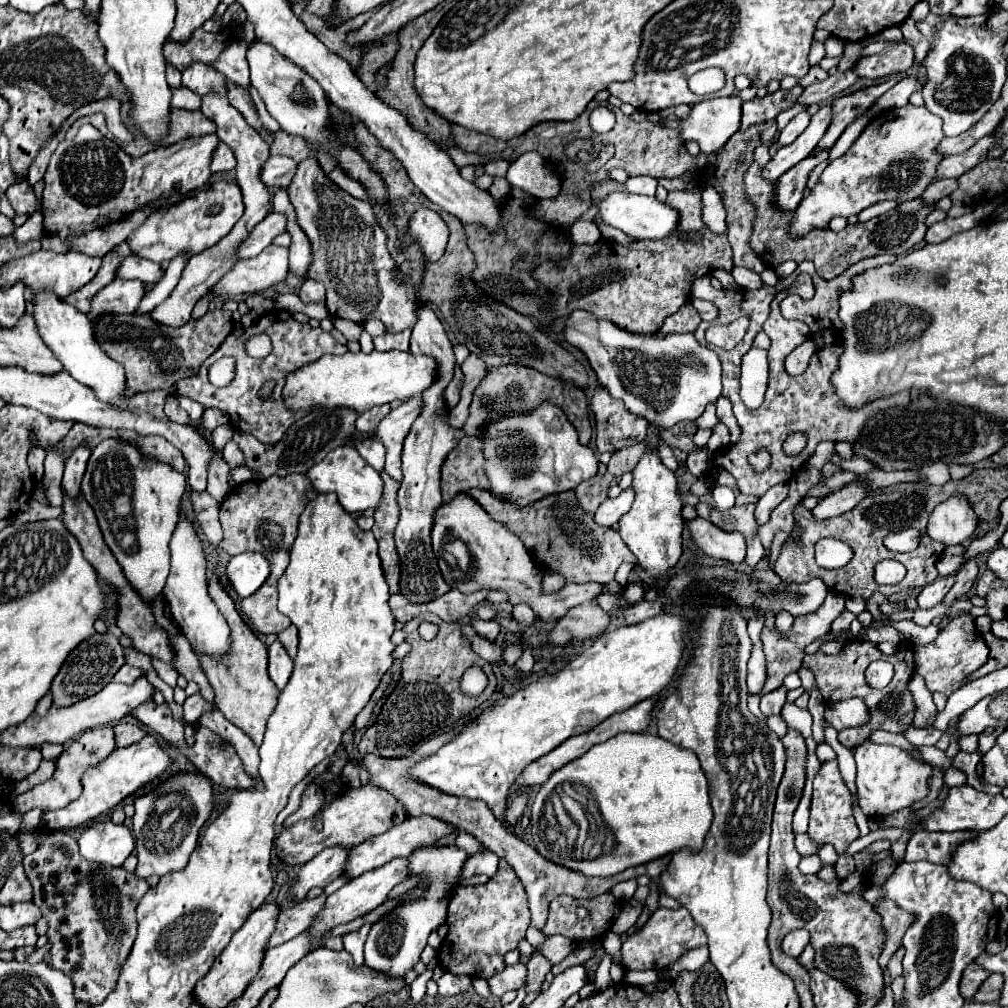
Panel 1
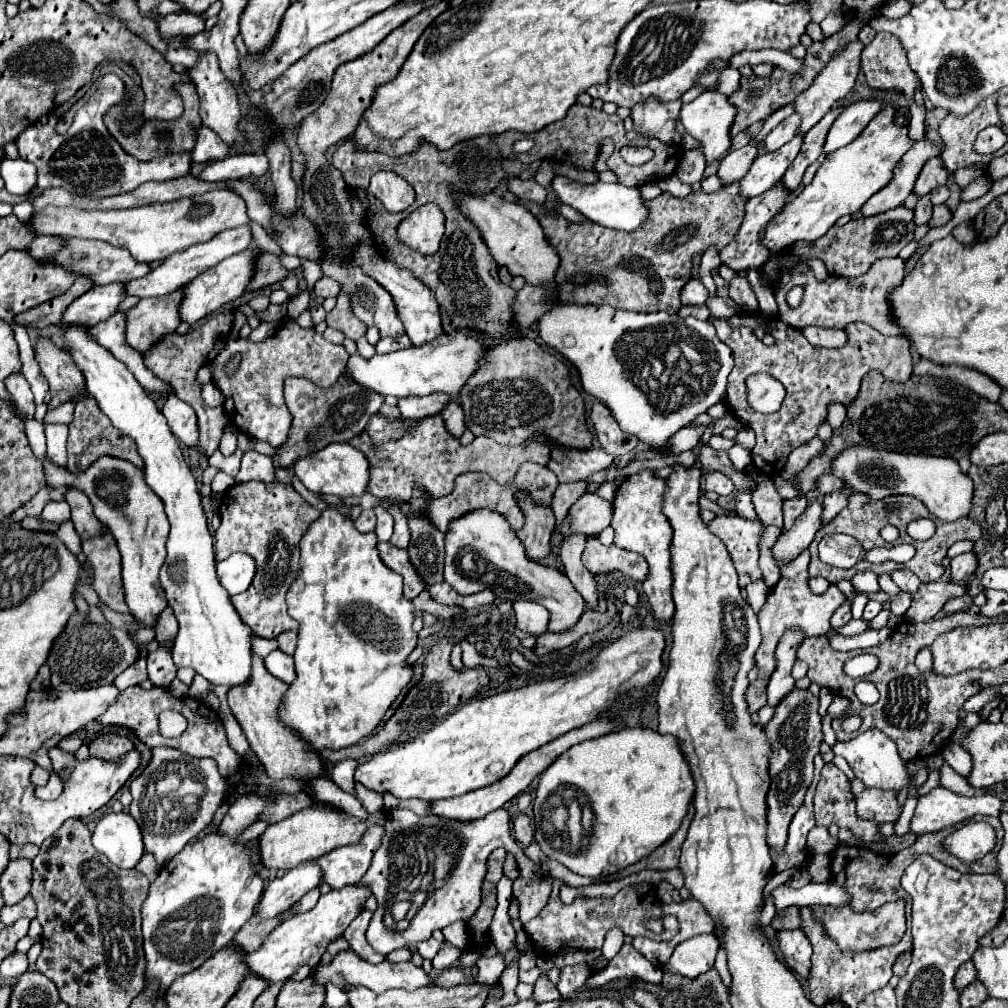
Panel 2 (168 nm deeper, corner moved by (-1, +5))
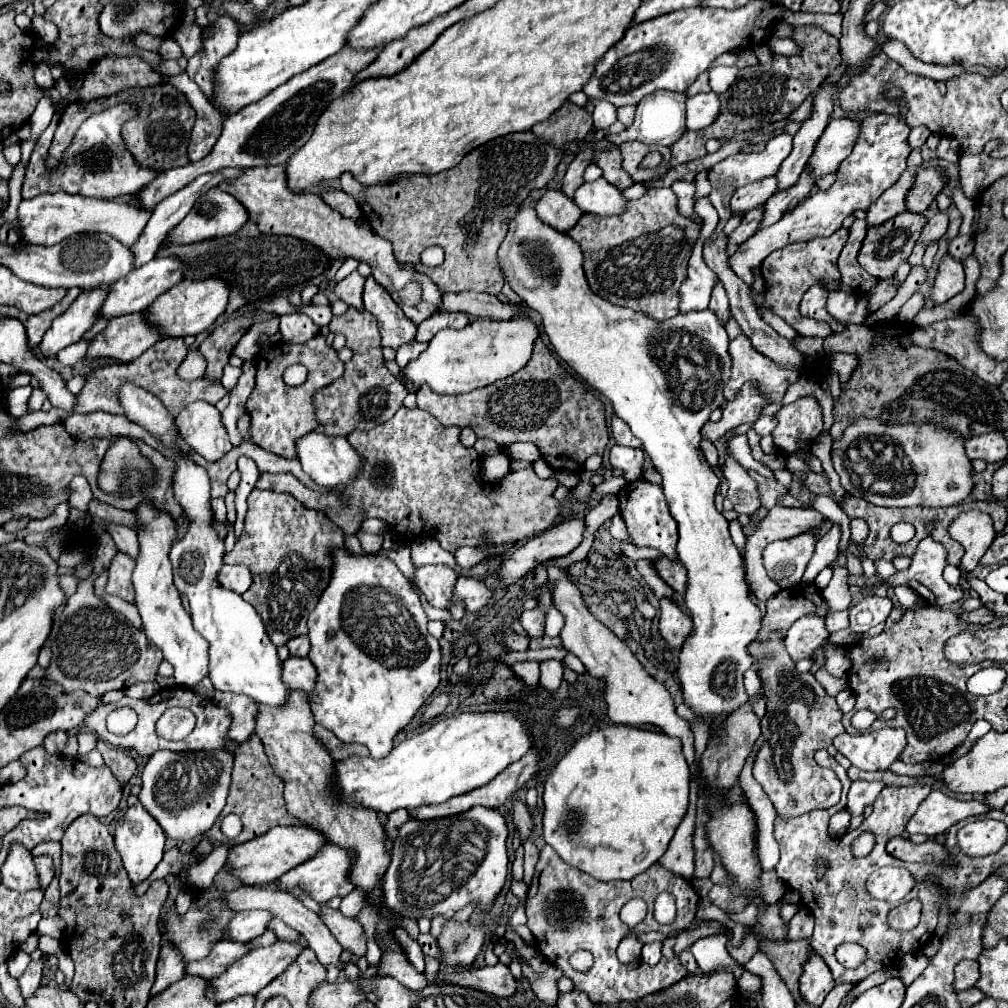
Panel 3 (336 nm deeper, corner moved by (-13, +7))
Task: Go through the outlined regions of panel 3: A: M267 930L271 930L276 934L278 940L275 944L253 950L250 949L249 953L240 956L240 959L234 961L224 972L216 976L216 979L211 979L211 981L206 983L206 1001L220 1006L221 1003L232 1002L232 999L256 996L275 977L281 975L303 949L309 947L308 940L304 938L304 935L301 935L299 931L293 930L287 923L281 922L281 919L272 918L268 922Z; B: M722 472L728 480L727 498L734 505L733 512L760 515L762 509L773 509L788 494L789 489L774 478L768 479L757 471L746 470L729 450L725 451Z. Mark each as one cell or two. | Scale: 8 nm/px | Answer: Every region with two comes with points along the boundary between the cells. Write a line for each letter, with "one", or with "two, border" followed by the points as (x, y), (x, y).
A: two, border (278, 940), (295, 942), (302, 950)
B: two, border (749, 470), (748, 474), (757, 485), (763, 508)

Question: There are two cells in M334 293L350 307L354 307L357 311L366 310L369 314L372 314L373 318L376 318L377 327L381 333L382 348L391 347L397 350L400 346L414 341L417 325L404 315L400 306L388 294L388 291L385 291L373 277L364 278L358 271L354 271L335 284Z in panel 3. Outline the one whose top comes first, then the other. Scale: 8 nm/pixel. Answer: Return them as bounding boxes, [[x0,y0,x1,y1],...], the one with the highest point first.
[[334,271,365,311],[363,277,417,350]]

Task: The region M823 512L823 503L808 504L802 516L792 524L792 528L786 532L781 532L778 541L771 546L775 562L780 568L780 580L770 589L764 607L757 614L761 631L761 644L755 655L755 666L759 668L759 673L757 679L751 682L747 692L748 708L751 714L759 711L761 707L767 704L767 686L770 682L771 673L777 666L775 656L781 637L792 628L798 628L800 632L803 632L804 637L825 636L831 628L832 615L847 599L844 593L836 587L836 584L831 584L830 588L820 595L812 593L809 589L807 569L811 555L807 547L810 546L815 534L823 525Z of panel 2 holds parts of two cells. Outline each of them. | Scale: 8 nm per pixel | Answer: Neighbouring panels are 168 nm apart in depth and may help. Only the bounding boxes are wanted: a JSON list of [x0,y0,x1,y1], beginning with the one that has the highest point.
[[771,502,823,562],[747,549,847,714]]

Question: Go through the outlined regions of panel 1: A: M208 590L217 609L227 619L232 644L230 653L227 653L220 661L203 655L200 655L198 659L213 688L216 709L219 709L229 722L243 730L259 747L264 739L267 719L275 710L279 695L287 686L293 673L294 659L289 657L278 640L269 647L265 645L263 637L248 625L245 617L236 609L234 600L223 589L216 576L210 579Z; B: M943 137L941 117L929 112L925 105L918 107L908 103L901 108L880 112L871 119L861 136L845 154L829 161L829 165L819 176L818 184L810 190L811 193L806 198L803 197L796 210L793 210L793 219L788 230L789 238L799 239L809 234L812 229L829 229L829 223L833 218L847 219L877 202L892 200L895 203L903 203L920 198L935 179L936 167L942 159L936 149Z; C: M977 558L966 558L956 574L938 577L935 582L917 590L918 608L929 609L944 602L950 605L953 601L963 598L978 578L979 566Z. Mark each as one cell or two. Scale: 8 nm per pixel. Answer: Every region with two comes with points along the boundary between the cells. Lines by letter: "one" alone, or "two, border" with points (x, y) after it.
A: two, border (268, 647), (267, 673), (281, 690)
B: one
C: two, border (955, 574), (954, 583), (944, 596), (943, 601)

